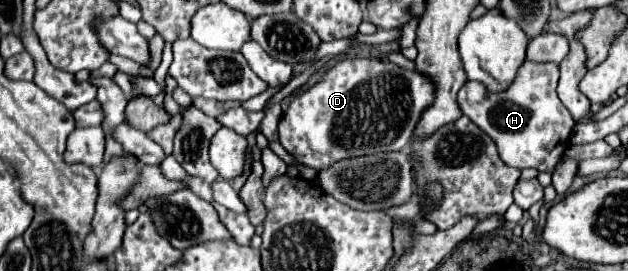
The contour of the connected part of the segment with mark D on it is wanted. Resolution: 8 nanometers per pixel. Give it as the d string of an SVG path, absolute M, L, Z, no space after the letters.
M345 58L323 72L323 76L311 88L291 100L279 122L279 142L297 164L309 166L317 174L319 170L327 170L327 166L333 166L343 158L403 150L413 138L413 130L421 118L421 112L433 104L435 90L437 86L433 80L417 70L405 70L375 58Z

